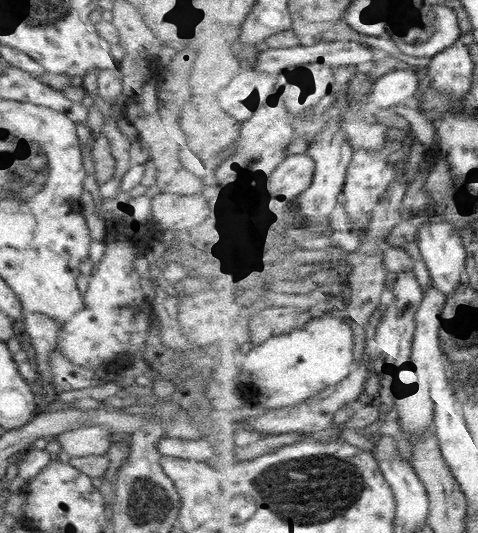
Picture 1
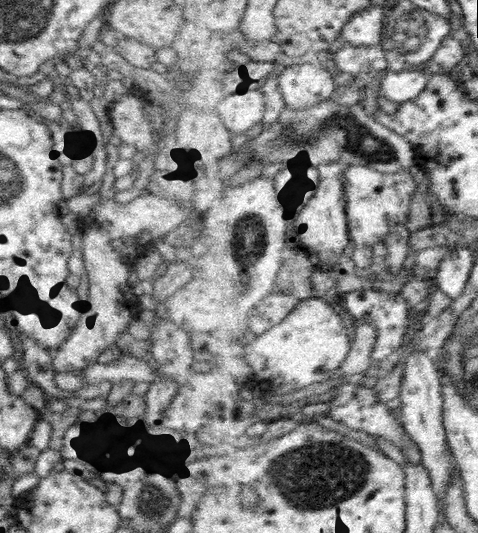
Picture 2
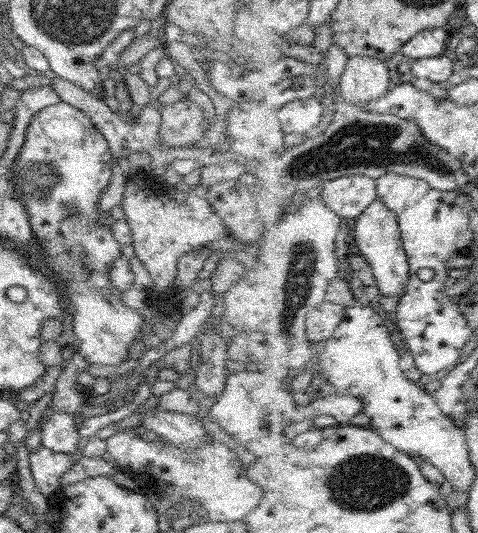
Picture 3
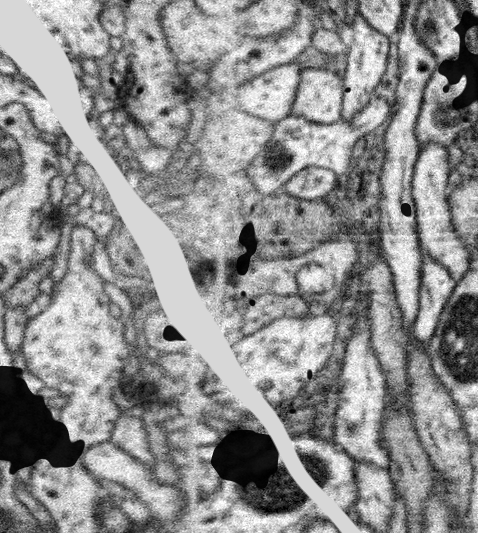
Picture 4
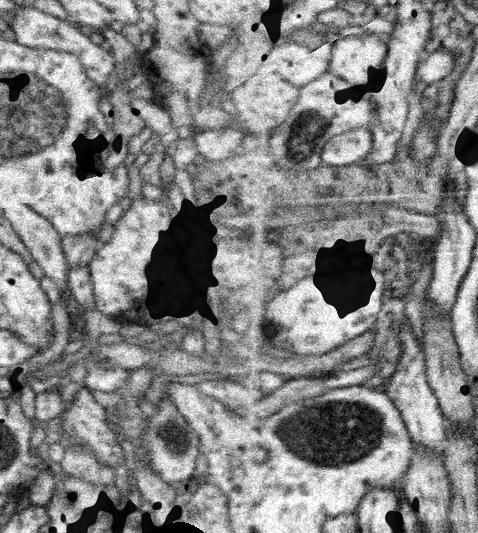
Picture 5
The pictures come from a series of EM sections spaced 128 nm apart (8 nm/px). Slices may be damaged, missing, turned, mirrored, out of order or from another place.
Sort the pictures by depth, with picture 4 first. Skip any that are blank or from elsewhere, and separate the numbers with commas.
4, 5, 1, 2, 3

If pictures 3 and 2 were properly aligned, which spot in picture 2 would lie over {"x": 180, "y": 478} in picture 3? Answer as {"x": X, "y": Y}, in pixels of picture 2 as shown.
{"x": 135, "y": 476}

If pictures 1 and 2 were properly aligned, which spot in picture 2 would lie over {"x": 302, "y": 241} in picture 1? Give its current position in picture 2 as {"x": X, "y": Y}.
{"x": 312, "y": 252}

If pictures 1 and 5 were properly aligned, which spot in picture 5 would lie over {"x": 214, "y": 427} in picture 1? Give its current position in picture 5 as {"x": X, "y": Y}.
{"x": 240, "y": 367}

